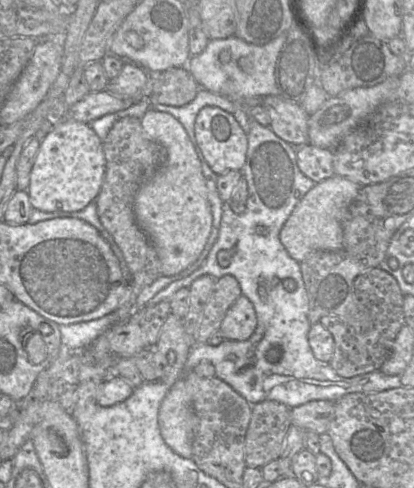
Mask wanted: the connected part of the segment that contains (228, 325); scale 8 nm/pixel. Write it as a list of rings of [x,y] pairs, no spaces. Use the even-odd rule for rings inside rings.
[[[241,295],[228,309],[219,330],[226,340],[246,341],[257,327],[256,311],[251,301]]]

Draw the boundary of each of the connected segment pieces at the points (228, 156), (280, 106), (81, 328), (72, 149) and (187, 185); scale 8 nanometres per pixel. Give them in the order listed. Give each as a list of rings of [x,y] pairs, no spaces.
[[[214,106],[202,108],[195,120],[194,134],[205,161],[214,173],[219,176],[229,171],[241,171],[246,160],[248,141],[247,134],[233,114]]]
[[[280,95],[263,97],[262,106],[267,110],[270,128],[282,140],[289,143],[295,152],[308,144],[309,114],[301,104],[284,100]]]
[[[116,311],[97,320],[60,325],[61,343],[72,351],[83,351],[114,325],[116,325]]]
[[[63,119],[41,139],[27,189],[32,207],[42,212],[77,212],[95,200],[106,169],[103,141],[88,123]]]
[[[150,109],[141,118],[146,137],[166,151],[165,161],[137,191],[133,211],[160,261],[160,275],[172,276],[195,262],[212,229],[212,210],[201,162],[183,125],[171,114]]]

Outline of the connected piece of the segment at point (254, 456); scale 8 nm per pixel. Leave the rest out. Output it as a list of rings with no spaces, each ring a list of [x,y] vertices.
[[[276,401],[252,405],[244,459],[248,468],[262,468],[279,459],[291,424],[290,409]]]

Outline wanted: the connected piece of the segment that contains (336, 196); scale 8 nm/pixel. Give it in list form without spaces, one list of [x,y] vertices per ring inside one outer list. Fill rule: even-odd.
[[[333,175],[306,193],[280,231],[280,240],[294,260],[300,263],[314,251],[337,251],[342,248],[346,213],[361,187],[346,178]]]

